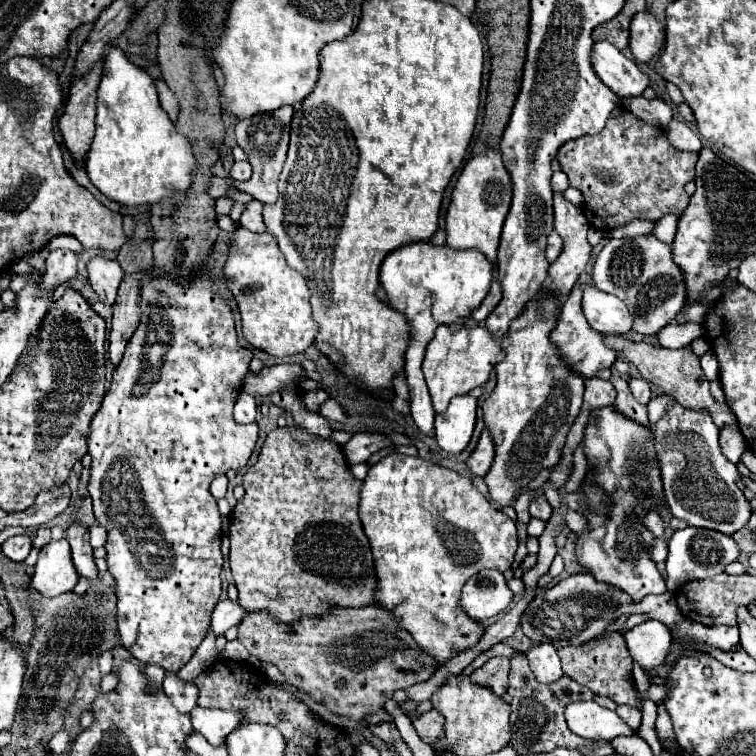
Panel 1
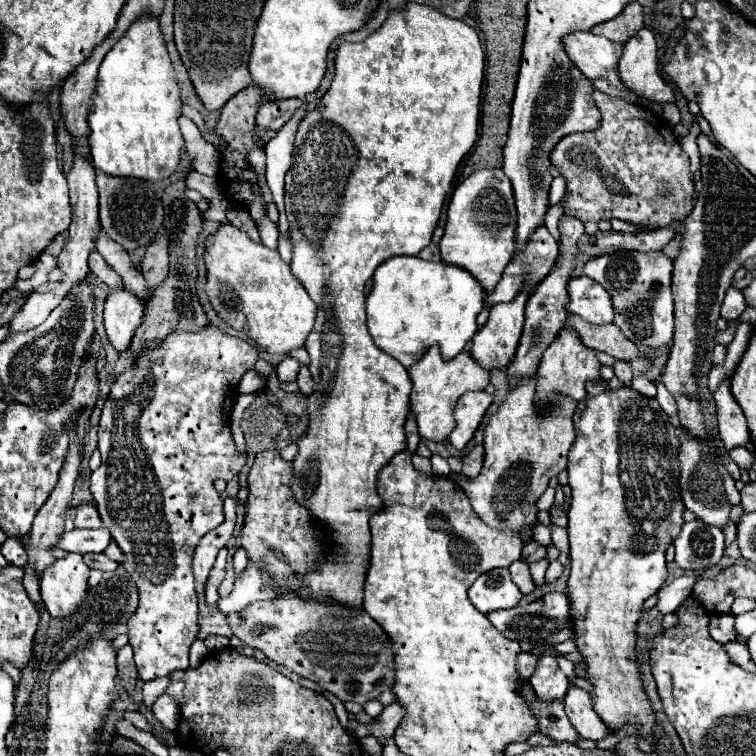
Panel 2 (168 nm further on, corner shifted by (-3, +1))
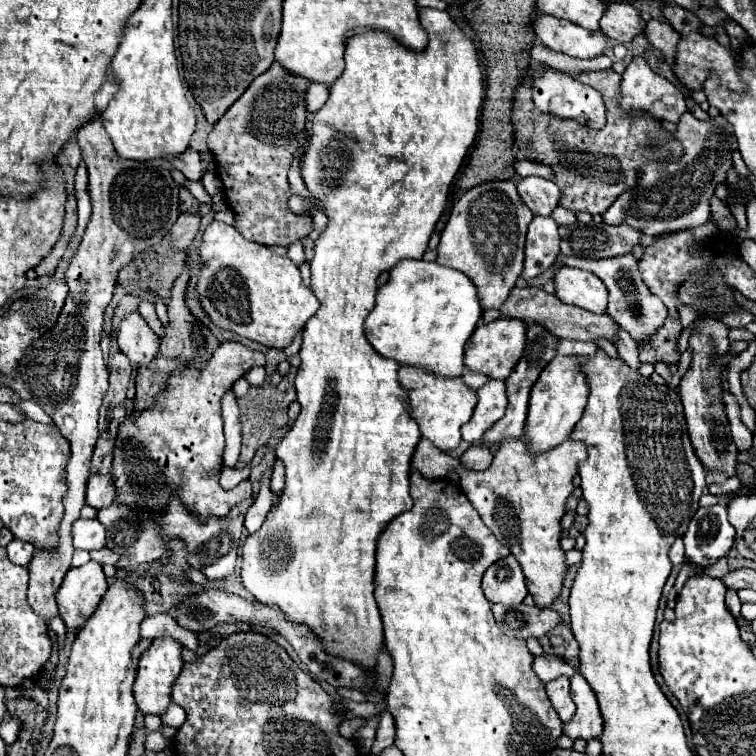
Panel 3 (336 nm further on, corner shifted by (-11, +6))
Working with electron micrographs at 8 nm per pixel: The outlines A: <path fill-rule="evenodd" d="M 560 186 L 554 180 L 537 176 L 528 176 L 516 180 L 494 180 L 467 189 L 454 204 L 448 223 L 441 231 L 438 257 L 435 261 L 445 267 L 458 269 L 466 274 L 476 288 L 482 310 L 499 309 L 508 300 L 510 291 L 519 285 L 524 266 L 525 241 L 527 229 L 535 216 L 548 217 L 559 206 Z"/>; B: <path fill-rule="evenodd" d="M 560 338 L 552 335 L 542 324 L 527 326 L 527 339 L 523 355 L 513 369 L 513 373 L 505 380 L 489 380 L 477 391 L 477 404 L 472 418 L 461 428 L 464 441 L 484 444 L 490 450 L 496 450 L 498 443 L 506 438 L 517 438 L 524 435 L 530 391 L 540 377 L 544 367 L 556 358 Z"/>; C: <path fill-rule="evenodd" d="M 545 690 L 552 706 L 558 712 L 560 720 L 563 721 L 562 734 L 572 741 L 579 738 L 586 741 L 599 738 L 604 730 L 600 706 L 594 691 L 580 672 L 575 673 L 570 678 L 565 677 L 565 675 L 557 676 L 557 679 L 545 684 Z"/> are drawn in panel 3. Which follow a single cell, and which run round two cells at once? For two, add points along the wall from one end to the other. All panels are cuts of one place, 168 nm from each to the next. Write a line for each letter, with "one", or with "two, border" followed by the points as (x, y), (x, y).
A: two, border (516, 181), (515, 187), (519, 197), (534, 216)
B: two, border (505, 380), (507, 404), (504, 413), (481, 437), (481, 443)
C: two, border (569, 678), (569, 693), (575, 710), (573, 715), (563, 723)

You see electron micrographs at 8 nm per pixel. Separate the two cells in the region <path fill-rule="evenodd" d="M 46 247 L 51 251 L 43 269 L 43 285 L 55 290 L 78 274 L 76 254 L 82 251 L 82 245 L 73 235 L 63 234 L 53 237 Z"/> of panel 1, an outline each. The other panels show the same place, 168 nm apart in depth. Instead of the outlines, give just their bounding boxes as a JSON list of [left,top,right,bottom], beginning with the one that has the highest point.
[[46,235,82,254],[43,248,78,289]]

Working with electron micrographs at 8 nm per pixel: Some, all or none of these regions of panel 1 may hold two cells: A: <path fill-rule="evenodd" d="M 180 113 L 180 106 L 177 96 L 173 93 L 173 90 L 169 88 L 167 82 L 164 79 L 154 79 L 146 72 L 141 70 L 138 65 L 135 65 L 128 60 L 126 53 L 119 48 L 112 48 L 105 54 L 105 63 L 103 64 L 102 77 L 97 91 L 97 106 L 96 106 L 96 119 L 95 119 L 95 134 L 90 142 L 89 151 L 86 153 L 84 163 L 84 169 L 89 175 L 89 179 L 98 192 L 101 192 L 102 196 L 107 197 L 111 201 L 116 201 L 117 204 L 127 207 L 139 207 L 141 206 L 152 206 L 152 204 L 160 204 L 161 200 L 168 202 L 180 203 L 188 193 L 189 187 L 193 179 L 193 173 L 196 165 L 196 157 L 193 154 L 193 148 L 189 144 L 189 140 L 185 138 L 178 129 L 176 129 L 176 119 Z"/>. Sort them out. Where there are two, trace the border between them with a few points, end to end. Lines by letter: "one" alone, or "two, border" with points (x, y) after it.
A: two, border (154, 81), (153, 85), (156, 89), (158, 103), (174, 122)

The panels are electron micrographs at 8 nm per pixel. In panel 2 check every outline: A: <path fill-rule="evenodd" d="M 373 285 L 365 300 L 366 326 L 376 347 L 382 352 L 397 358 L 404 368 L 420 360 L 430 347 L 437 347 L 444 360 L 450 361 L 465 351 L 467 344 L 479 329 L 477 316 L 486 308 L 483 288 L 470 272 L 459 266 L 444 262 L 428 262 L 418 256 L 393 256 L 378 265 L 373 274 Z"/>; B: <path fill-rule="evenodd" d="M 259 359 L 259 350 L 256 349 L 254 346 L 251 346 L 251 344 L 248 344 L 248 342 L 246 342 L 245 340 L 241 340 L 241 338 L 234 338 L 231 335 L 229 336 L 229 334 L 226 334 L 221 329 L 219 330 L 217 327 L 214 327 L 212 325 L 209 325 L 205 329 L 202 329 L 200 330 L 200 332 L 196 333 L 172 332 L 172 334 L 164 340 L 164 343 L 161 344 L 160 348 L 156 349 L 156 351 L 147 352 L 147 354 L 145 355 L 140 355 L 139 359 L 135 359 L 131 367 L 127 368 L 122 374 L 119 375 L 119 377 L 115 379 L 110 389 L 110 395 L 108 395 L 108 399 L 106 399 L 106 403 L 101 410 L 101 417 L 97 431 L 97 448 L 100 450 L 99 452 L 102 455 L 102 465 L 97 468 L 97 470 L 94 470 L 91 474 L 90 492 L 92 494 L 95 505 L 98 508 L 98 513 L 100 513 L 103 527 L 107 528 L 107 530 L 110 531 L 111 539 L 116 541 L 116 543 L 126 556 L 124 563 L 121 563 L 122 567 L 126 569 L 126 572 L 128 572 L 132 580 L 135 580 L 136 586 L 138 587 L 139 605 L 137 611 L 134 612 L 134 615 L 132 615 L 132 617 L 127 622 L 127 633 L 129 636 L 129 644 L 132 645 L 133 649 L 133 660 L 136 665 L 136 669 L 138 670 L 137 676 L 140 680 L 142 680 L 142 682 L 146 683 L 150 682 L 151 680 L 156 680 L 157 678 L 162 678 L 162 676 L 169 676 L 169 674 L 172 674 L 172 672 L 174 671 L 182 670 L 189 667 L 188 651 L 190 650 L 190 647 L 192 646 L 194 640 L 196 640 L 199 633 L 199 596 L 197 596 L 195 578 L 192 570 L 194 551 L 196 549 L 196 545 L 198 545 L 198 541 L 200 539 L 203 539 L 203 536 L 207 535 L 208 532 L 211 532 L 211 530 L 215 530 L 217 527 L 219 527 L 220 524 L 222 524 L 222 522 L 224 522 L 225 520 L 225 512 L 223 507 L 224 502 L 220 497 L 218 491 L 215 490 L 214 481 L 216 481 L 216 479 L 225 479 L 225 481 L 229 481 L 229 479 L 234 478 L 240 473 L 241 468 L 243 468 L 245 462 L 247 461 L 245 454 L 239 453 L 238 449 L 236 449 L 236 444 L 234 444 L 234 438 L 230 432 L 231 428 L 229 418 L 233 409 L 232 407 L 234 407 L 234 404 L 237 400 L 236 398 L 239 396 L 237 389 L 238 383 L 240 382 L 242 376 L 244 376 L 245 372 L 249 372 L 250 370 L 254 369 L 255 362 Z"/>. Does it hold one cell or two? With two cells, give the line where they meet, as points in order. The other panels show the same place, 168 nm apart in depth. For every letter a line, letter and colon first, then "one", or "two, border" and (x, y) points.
A: one
B: one

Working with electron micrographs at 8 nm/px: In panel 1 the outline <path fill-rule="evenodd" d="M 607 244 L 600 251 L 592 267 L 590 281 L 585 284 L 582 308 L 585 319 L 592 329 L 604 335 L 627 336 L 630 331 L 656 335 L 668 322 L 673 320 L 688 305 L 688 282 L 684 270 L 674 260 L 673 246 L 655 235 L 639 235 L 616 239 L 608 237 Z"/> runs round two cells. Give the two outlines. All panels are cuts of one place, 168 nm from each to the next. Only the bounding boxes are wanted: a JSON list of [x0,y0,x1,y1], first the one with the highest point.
[[590,234,688,336],[582,284,634,336]]

